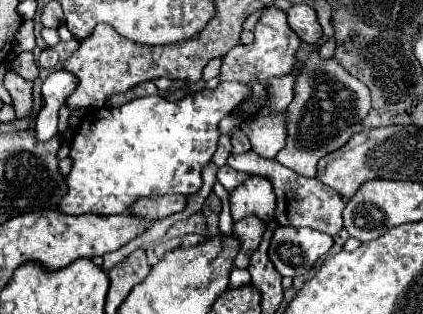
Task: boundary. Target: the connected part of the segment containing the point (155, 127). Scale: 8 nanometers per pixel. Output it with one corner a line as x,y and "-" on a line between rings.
223,82
213,92
187,96
177,102
163,100
161,96
143,96
119,108
91,110
71,140
69,158
73,160
73,166
67,176
67,194
61,198
59,208
65,214
133,214
131,206
139,198
157,198
175,192
191,196
199,192
201,168
213,158
213,152
217,150
217,124
241,102
245,94
247,90
243,84

